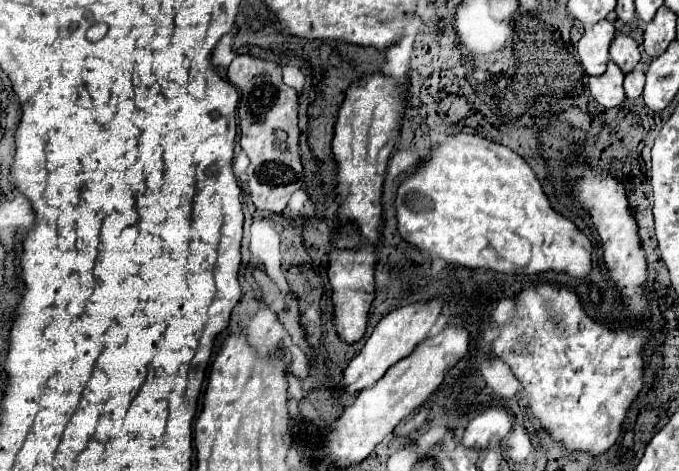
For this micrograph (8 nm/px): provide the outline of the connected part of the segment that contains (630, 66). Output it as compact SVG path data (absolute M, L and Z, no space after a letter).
M617 33L611 43L611 61L615 61L619 69L627 75L639 65L639 59L641 55L639 55L639 45L635 43L635 39L631 35Z

